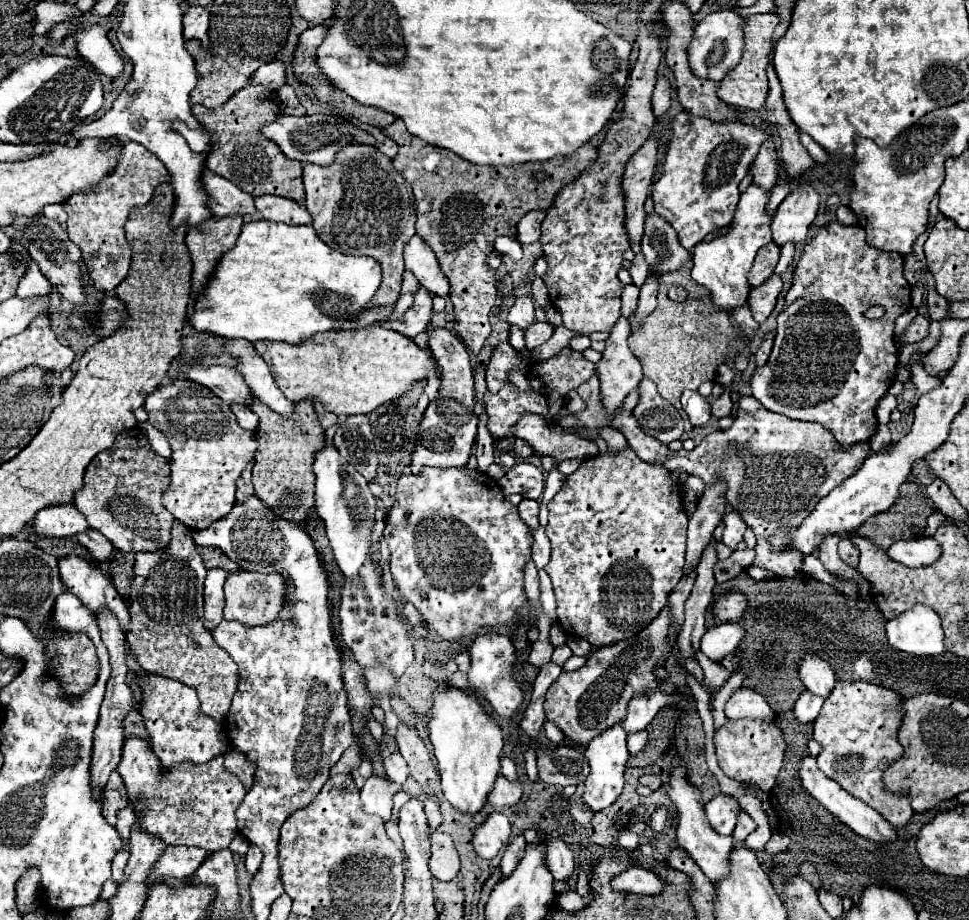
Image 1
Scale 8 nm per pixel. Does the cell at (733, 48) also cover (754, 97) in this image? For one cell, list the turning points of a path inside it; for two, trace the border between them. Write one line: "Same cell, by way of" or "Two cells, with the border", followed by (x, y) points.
Two cells, with the border (719, 83), (741, 61), (744, 47), (742, 24), (746, 18)

